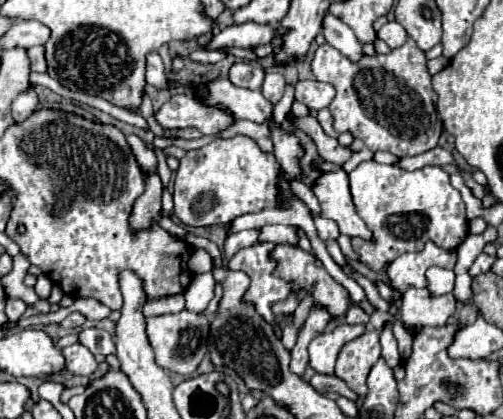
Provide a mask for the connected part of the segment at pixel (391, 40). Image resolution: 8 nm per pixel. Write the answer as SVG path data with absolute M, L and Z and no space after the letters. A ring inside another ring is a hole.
M389 20L387 24L383 24L377 32L377 36L387 42L389 48L399 48L405 40L407 40L407 32L405 28L401 28L401 24L397 24L395 20Z

